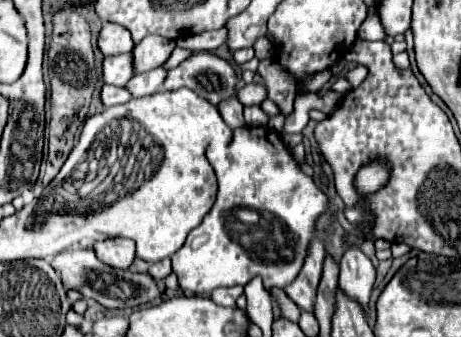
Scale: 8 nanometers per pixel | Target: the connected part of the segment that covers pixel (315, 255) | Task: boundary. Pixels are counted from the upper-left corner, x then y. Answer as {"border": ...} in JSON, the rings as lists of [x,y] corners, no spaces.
{"border":[[[315,239],[313,245],[309,247],[309,257],[305,261],[305,269],[301,269],[297,279],[285,287],[285,293],[289,295],[289,299],[295,301],[295,305],[303,311],[313,313],[313,307],[315,307],[313,303],[315,303],[315,295],[317,295],[317,285],[321,281],[325,257],[327,257],[327,253],[325,253],[323,241]]]}

